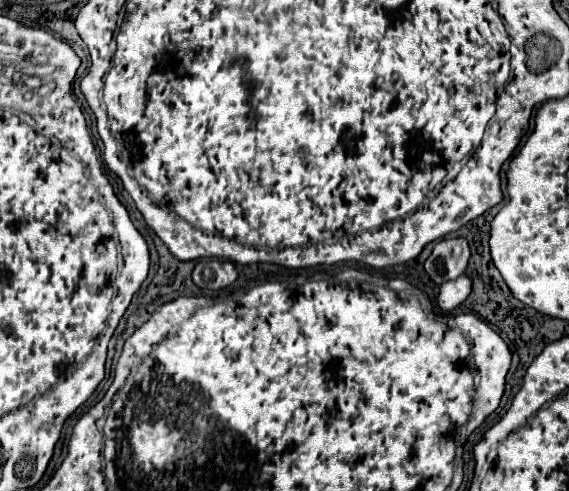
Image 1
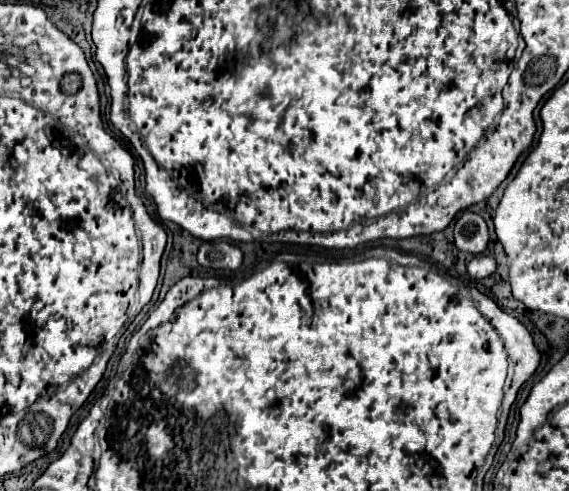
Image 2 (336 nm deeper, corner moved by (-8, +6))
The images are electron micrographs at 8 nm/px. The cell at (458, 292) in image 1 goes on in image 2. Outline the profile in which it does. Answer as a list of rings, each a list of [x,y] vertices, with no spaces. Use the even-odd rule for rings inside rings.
[[[484,254],[474,256],[474,258],[468,262],[468,274],[470,274],[472,278],[478,278],[478,280],[490,276],[494,270],[496,270],[496,262],[494,262],[494,258],[484,256]]]

